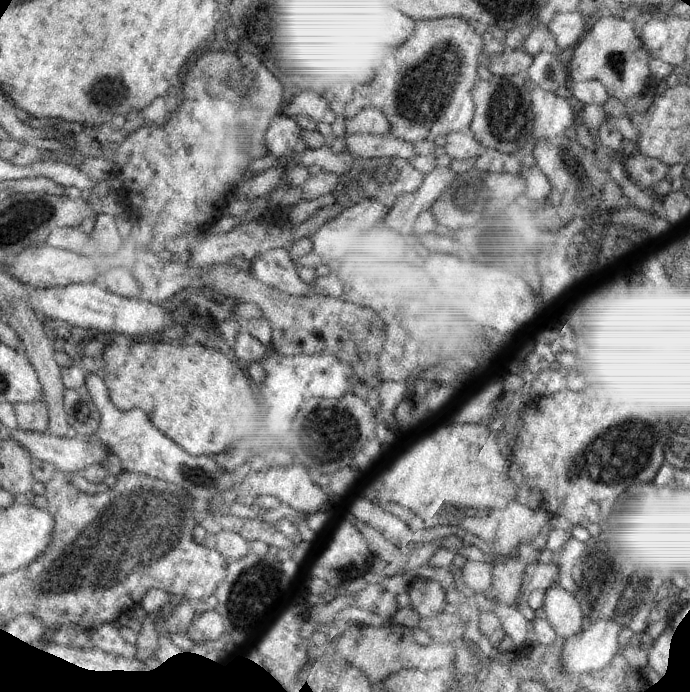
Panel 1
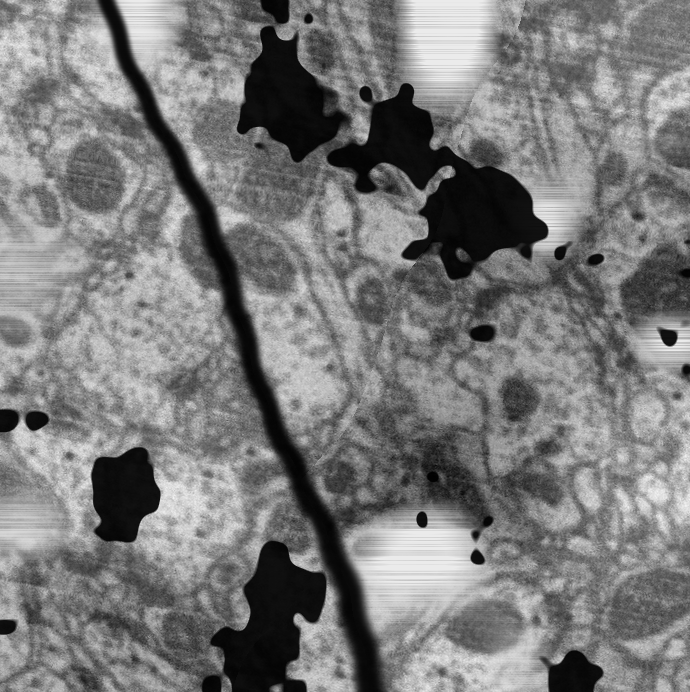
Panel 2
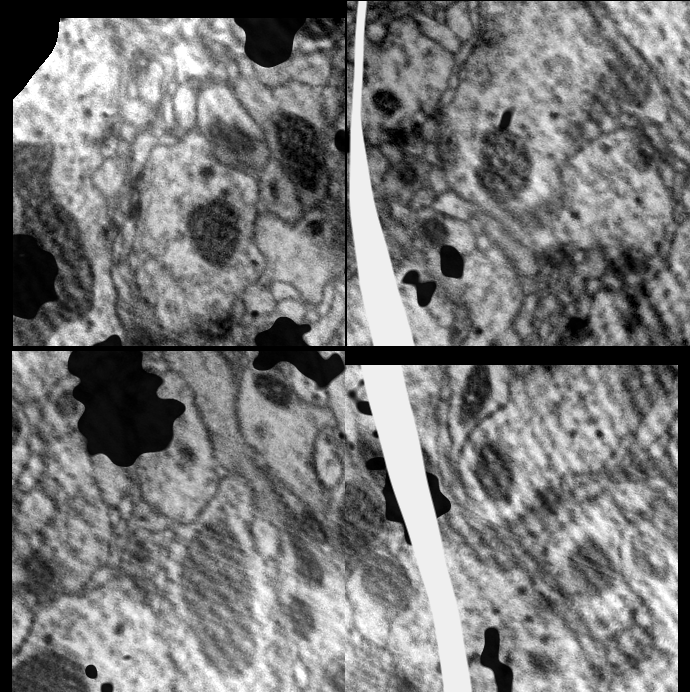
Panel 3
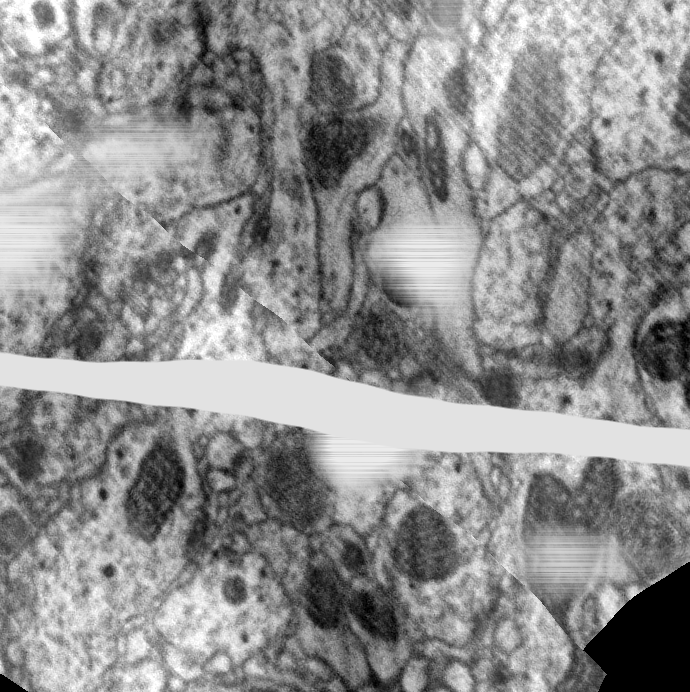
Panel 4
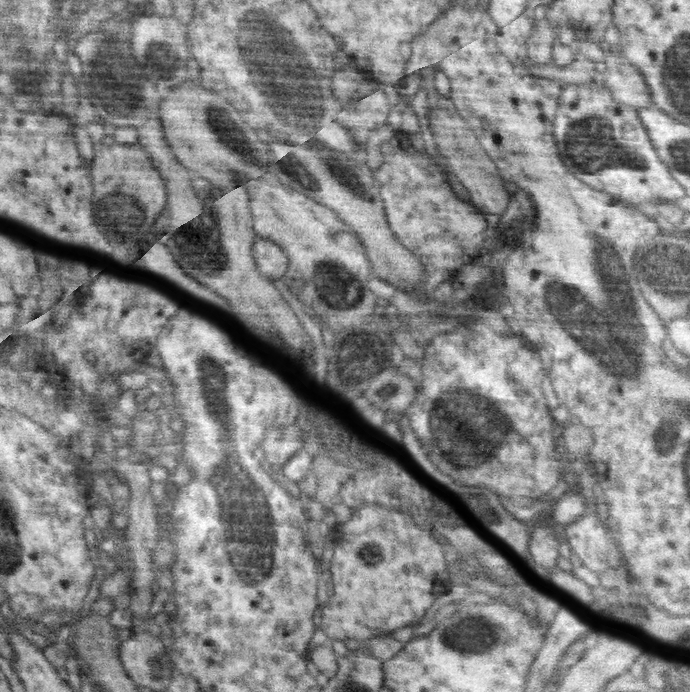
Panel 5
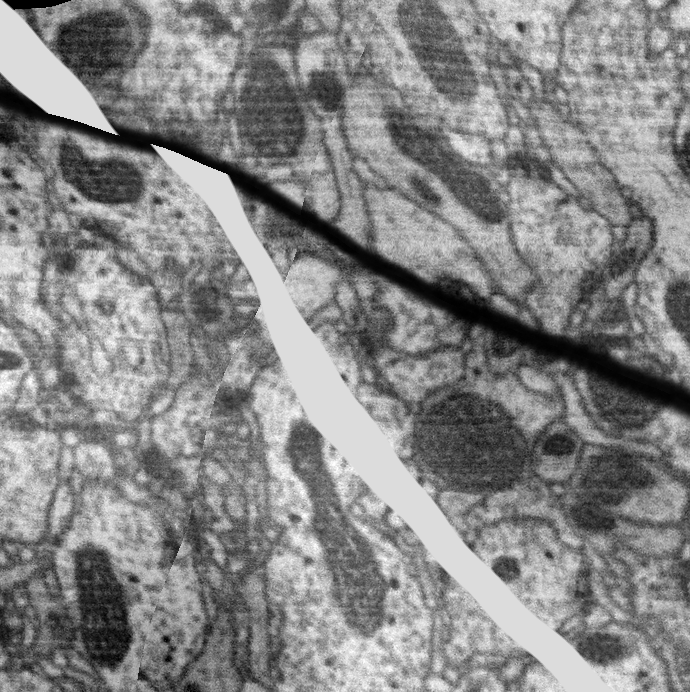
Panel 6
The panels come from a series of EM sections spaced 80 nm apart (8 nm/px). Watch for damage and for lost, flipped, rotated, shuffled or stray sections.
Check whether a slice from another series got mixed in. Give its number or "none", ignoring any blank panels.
1

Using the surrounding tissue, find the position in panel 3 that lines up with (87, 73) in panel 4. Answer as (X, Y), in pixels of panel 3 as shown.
(643, 512)

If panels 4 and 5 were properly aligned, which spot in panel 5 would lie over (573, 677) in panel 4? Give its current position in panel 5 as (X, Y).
(659, 416)

